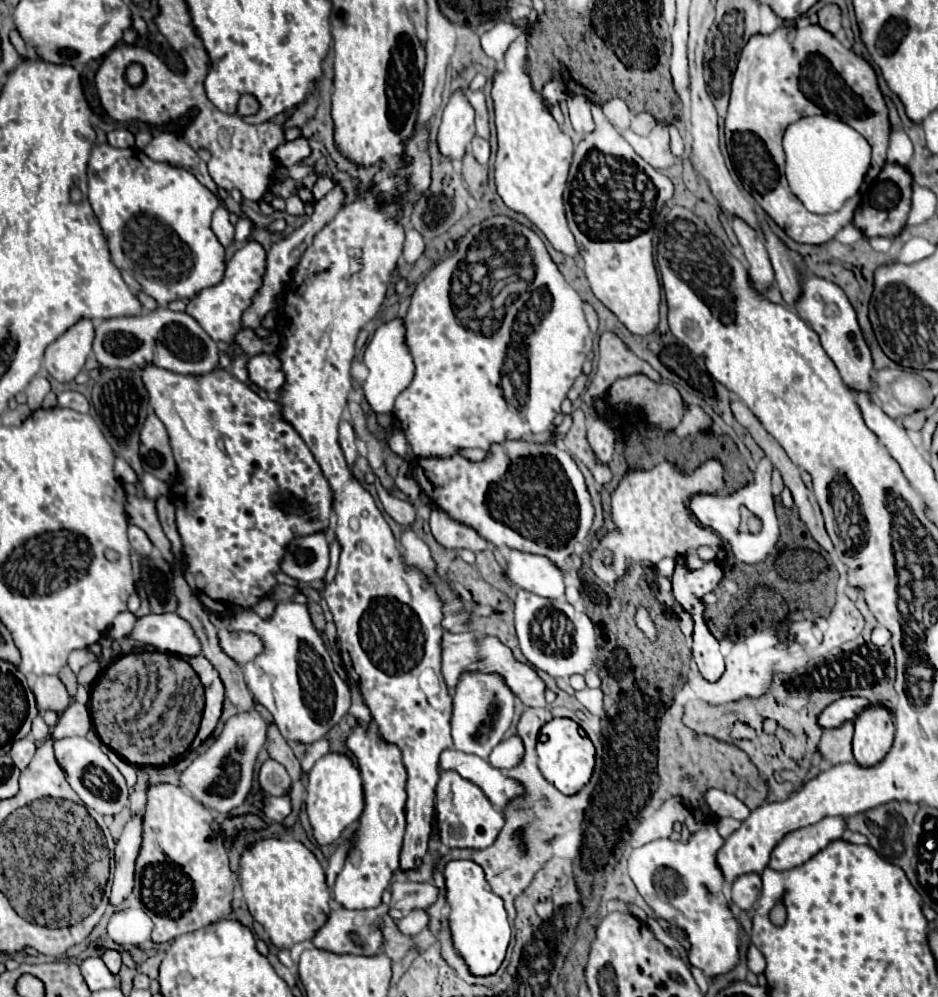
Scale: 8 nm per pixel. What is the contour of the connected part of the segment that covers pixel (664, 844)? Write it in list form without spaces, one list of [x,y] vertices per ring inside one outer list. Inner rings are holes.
[[[704,824],[688,842],[654,840],[634,848],[628,858],[628,874],[638,892],[654,910],[656,918],[668,922],[676,932],[686,934],[690,944],[686,948],[688,966],[700,968],[706,978],[722,976],[740,962],[738,934],[742,926],[722,892],[724,874],[716,860],[724,842],[714,824]]]

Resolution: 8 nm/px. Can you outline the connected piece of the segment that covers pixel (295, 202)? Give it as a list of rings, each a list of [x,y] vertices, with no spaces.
[[[292,194],[290,198],[286,198],[286,212],[294,214],[294,216],[302,216],[304,214],[304,202],[296,194]]]

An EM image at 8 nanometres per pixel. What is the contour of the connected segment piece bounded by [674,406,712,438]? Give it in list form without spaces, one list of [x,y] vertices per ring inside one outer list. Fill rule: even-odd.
[[[690,406],[682,418],[682,422],[674,428],[674,434],[680,438],[686,438],[688,434],[696,434],[706,430],[712,424],[712,420],[702,412],[702,408],[698,406]]]

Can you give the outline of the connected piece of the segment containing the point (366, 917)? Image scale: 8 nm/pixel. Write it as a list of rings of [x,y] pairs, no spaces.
[[[382,904],[378,908],[372,910],[330,910],[328,920],[324,922],[324,926],[314,934],[312,944],[316,948],[334,952],[334,954],[364,954],[364,956],[372,956],[378,952],[380,944],[382,944],[382,932],[380,932],[380,922],[382,922],[382,914],[388,912],[388,906]]]

